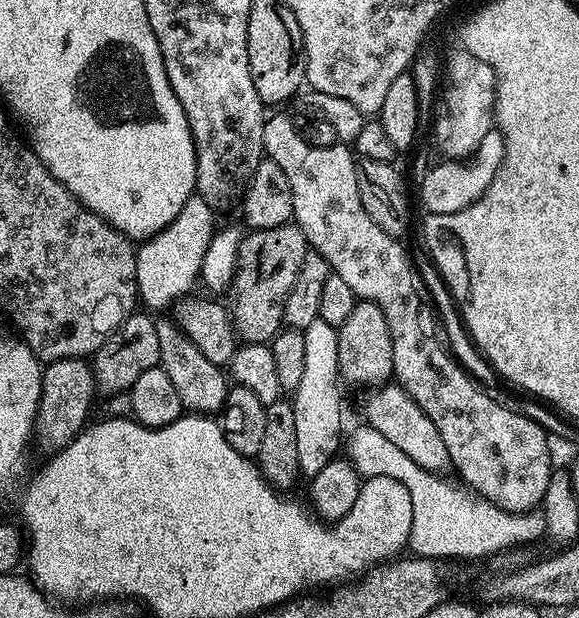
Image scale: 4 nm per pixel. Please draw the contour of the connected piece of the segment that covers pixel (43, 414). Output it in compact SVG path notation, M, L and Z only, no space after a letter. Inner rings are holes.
M62 358L47 364L43 368L41 399L32 436L35 448L38 447L44 455L51 455L69 445L85 428L86 417L97 391L93 368L85 358Z

